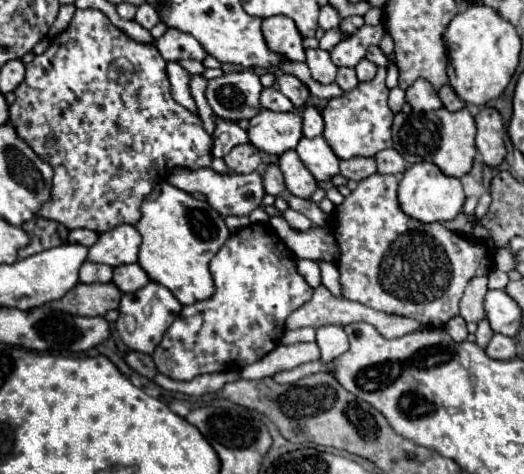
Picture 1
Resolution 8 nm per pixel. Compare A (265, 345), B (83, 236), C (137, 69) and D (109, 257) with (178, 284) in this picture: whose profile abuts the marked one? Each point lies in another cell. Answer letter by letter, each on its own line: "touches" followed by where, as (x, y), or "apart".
A: touches (211, 275)
B: apart
C: touches (143, 199)
D: touches (141, 242)

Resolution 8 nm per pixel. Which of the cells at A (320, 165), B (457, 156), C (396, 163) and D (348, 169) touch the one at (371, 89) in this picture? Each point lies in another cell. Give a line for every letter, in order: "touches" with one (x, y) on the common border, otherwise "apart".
A: touches (331, 147)
B: touches (391, 131)
C: touches (382, 150)
D: touches (357, 156)

